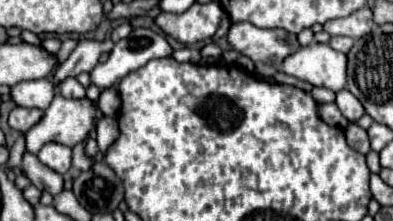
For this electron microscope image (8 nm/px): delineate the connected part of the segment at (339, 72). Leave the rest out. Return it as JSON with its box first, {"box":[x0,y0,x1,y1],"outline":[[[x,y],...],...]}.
{"box":[277,42,347,92],"outline":[[[313,42],[301,46],[295,54],[289,54],[277,70],[313,86],[325,86],[339,92],[345,88],[345,68],[347,56],[343,52],[333,50],[329,44]]]}

